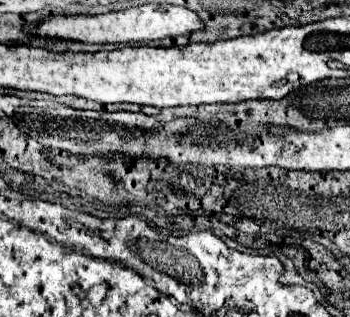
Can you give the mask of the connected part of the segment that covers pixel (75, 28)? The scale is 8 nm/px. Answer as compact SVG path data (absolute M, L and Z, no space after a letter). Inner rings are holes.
M140 5L128 11L116 11L116 13L104 13L98 17L48 17L44 23L36 27L26 27L32 33L38 33L42 37L56 37L66 41L80 41L80 43L140 43L140 41L152 41L152 39L164 39L164 37L176 37L176 35L188 35L198 29L202 29L200 19L196 13L184 7L176 5Z

